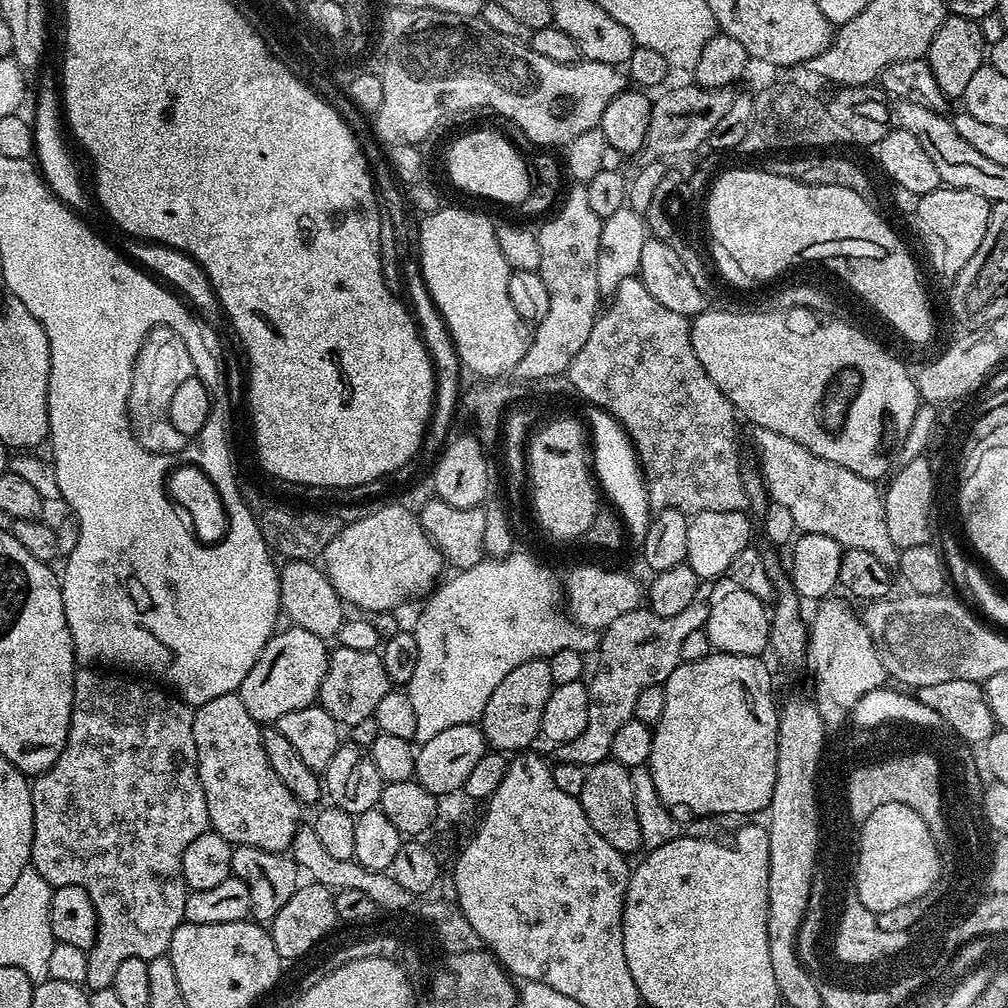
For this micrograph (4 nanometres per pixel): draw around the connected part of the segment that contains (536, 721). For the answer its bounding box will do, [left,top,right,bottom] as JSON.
[479,659,553,754]

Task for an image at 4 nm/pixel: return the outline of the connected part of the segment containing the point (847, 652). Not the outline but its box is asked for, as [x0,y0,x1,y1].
[807,598,886,710]

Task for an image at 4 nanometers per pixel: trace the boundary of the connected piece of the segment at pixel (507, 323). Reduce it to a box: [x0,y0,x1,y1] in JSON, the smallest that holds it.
[418,206,530,378]

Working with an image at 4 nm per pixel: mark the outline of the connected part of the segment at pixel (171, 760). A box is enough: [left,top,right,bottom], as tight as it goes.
[31,666,210,992]

